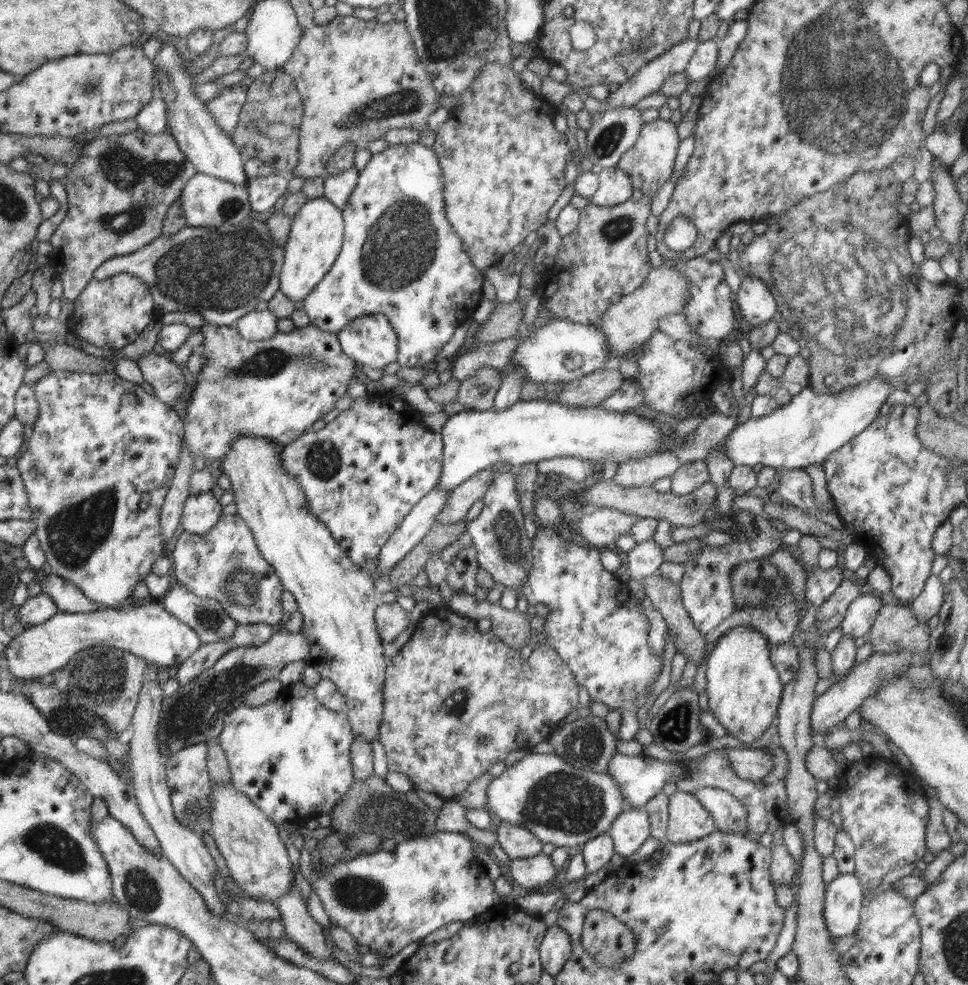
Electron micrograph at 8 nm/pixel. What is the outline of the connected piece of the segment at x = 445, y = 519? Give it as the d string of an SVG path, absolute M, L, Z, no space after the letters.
M492 468L480 471L450 491L441 513L435 518L435 523L452 524L466 520L465 516L470 507L476 500L483 498L492 485L492 475L494 475Z

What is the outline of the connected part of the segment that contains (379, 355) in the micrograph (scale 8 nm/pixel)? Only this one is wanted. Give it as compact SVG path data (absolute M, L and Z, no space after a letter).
M380 313L362 315L337 335L341 350L367 369L384 369L397 362L398 338L390 321Z

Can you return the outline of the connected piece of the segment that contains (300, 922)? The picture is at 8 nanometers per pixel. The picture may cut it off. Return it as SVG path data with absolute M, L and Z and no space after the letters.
M296 888L273 902L281 914L281 923L289 939L320 962L338 962L327 948L322 927L308 913L307 904Z

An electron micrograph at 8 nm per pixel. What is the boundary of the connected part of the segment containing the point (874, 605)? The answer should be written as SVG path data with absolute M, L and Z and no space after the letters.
M870 593L858 596L848 607L846 617L840 624L842 634L854 637L867 636L878 611L882 608L885 598L878 598Z

